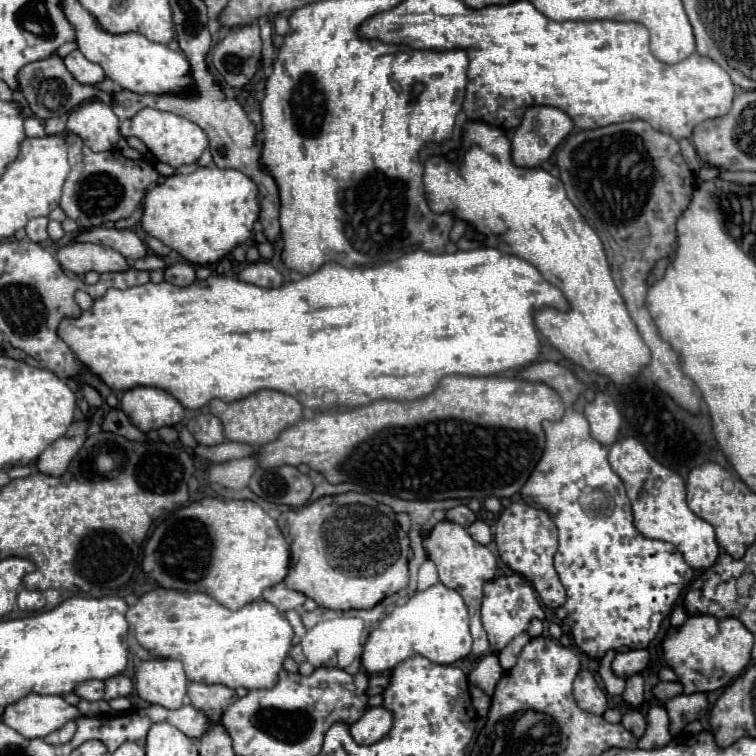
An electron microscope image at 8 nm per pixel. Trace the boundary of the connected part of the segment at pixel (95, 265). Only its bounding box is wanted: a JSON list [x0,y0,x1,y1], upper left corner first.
[56,242,128,274]

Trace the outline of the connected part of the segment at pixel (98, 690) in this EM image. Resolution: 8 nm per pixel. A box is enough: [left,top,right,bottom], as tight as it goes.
[76,680,104,700]

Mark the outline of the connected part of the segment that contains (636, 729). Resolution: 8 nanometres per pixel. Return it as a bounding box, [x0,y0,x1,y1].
[622,710,646,738]

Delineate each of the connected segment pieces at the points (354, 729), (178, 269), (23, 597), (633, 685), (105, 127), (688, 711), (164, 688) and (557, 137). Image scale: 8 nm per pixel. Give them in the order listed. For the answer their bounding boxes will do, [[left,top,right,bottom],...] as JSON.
[[350,706,392,744],[164,264,196,284],[18,588,46,610],[622,674,644,708],[66,100,120,152],[666,694,706,736],[136,660,188,710],[510,106,574,168]]

